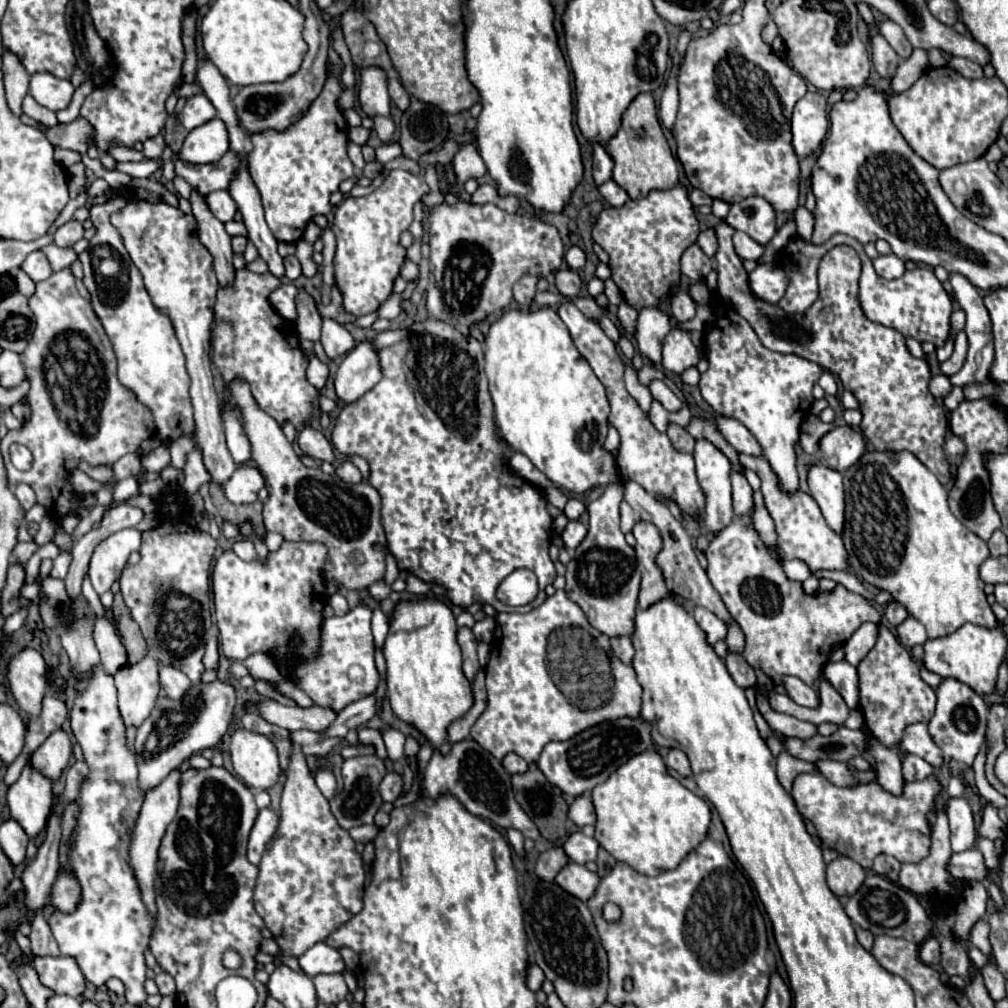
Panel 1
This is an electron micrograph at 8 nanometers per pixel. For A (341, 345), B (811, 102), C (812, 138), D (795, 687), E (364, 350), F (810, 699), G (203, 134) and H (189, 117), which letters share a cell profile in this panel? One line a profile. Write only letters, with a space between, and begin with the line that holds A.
A
B C
D F
E
G
H

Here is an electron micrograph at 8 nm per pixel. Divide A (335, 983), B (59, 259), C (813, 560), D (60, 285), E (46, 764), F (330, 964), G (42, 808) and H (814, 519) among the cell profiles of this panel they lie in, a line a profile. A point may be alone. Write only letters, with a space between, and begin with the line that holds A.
A
B
C H
D
E
F
G

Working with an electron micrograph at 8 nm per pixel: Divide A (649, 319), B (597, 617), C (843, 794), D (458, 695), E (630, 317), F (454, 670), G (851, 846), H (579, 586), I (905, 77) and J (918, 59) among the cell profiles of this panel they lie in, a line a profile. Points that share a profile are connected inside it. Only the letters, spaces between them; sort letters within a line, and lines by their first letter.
A
B H
C G
D F
E
I J

